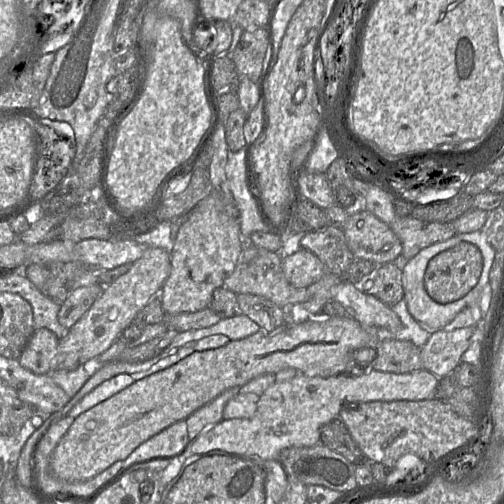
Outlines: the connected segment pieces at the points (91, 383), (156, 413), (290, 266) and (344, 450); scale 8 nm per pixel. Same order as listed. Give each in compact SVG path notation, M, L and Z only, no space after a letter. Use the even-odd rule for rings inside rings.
M169 346L156 357L145 360L142 362L126 362L121 360L116 360L109 362L100 366L95 373L87 380L83 387L74 395L70 401L59 411L51 414L44 423L34 431L34 433L28 438L32 440L32 446L38 444L39 440L47 432L47 430L62 418L69 415L72 408L78 404L89 392L95 389L97 386L102 384L104 381L109 380L119 374L134 374L141 371L148 370L151 366L156 364L159 360L167 357L168 355L176 352L178 348L169 349Z
M350 316L300 317L295 324L284 325L274 331L260 330L244 339L205 351L195 351L173 366L150 375L99 403L81 414L50 457L51 473L67 483L75 483L105 472L115 462L126 459L140 444L170 425L186 420L200 407L214 400L224 391L242 386L264 374L292 368L310 377L332 377L342 373L361 373L364 368L354 360L353 352L375 348L383 337L391 337L376 329L367 328Z
M304 249L283 256L282 270L287 281L295 288L307 288L326 273L317 256Z
M338 417L322 426L320 444L343 455L355 466L366 466L371 471L374 462L368 459L353 440L349 430Z

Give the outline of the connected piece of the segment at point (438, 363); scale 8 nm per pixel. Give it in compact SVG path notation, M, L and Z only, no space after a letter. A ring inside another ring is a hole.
M469 326L452 331L439 330L431 334L420 348L423 369L437 377L452 375L463 353L472 343L474 331L475 327Z

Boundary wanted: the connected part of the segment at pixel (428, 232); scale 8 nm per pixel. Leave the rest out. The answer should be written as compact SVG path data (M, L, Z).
M397 217L389 225L402 243L401 262L412 259L422 249L457 234L453 222L424 222L412 217Z

